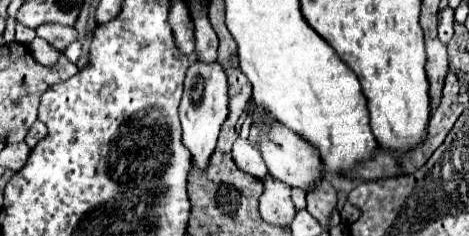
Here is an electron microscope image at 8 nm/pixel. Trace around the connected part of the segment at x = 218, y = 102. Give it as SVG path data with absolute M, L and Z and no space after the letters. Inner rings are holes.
M194 59L188 67L184 81L184 95L180 103L180 123L182 123L182 141L192 153L192 161L196 167L204 169L208 159L216 147L216 139L222 123L228 117L228 77L220 65L220 61L204 63Z

